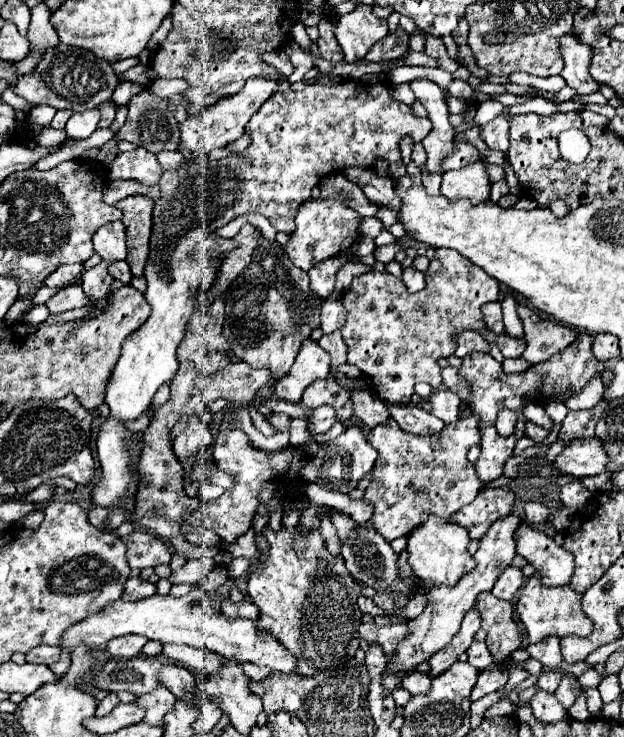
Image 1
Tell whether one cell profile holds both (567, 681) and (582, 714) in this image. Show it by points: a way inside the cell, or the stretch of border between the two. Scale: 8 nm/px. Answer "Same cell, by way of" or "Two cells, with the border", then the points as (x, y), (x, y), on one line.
Two cells, with the border (567, 710), (569, 710), (573, 706), (573, 702), (575, 702), (576, 698), (578, 698), (578, 692), (580, 692), (580, 688), (582, 688)

